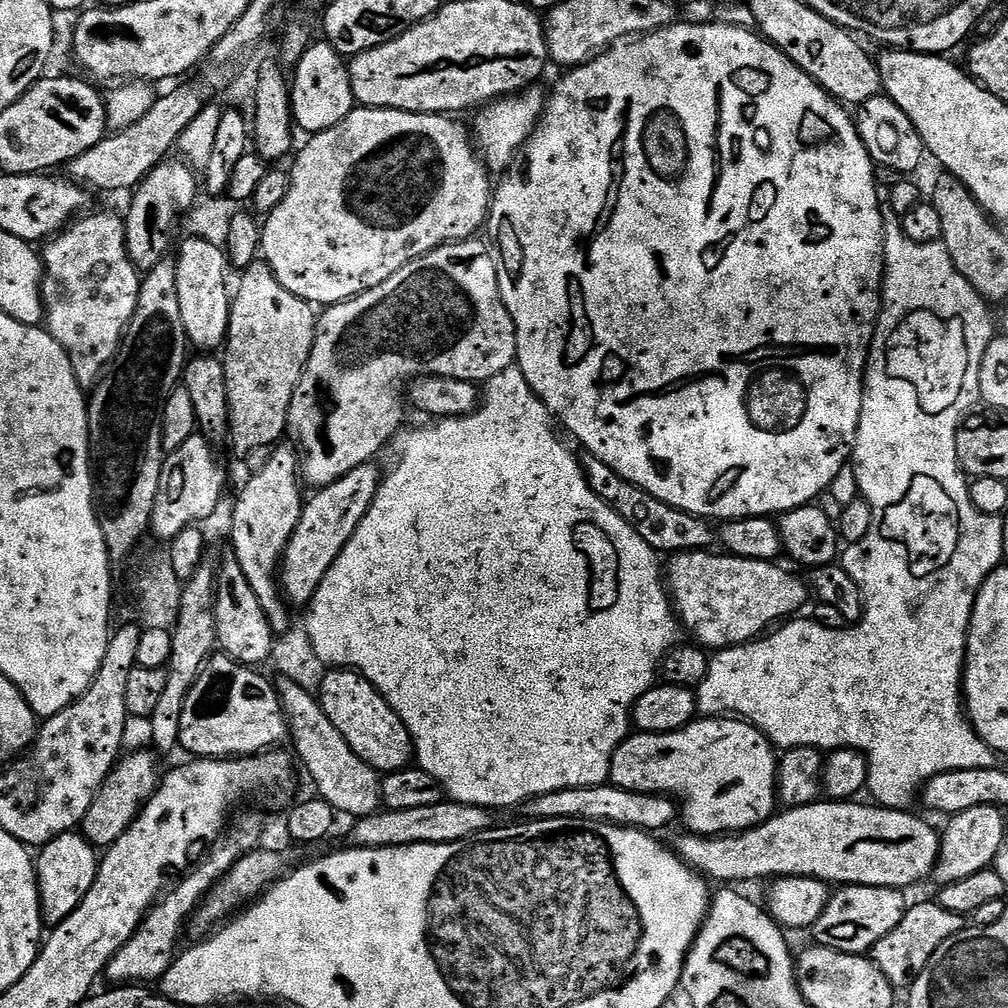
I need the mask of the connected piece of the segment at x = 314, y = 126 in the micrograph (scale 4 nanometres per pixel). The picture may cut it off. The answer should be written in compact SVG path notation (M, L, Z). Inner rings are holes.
M313 42L308 45L306 54L296 63L294 75L291 77L292 119L295 127L307 134L315 134L322 130L330 130L330 126L338 126L346 114L354 107L352 87L348 78L348 65L327 42Z

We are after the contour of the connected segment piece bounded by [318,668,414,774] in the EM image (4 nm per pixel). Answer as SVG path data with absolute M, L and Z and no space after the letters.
M347 668L325 671L318 699L326 718L334 722L334 730L346 738L350 750L362 758L378 774L401 772L413 763L412 739L398 714L378 694L376 687L360 673Z

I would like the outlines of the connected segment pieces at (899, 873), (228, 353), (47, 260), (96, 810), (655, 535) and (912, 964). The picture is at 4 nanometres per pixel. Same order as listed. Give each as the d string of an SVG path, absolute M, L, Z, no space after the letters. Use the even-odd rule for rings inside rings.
M817 802L810 806L801 808L789 808L779 814L773 814L765 824L760 824L757 828L748 828L744 832L733 832L723 836L697 836L695 834L684 834L677 844L674 844L674 851L685 864L695 868L701 876L709 881L715 880L764 880L767 876L779 878L781 876L812 876L815 880L822 880L832 886L851 886L861 884L871 888L895 888L897 890L908 890L911 884L916 884L919 880L924 880L933 875L937 859L940 854L941 833L936 832L920 816L915 816L915 811L901 810L899 808L881 808L875 803L856 804L860 802Z
M266 263L251 264L239 276L240 285L235 285L231 297L232 313L222 359L228 395L228 436L233 450L248 456L259 448L271 449L283 437L280 435L285 435L290 402L314 346L318 312L278 283Z
M90 212L73 219L67 228L47 241L48 249L42 252L44 282L40 285L40 293L44 295L46 331L62 346L62 350L66 350L80 387L85 390L95 385L116 356L124 331L134 318L142 279L126 250L124 220L112 212Z
M147 751L121 755L106 782L102 782L94 802L90 802L90 810L86 810L82 821L82 834L93 848L107 850L114 842L118 842L118 838L122 838L122 834L126 834L128 827L136 821L140 809L156 793L156 787L162 779L162 768L156 765L157 753Z
M588 454L585 457L582 460L582 467L590 490L594 490L594 494L598 494L598 498L602 498L606 506L615 510L647 544L656 549L657 553L703 552L711 549L712 543L714 545L717 543L718 532L713 521L690 514L686 510L678 510L654 498L654 494L634 486L634 482L610 470L610 466L606 466L606 462L602 462L597 456Z
M938 902L932 904L916 904L905 911L902 922L877 942L871 950L872 963L886 974L886 978L892 984L893 989L904 990L916 981L918 974L926 970L930 958L934 958L934 950L946 942L946 938L954 938L963 932L966 927L965 917L946 910ZM901 988L901 989L900 989Z

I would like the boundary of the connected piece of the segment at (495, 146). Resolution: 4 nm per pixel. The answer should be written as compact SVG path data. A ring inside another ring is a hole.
M533 86L516 93L515 96L505 96L493 100L491 104L483 105L475 113L477 116L476 132L474 128L474 144L485 165L493 173L500 172L499 174L504 174L511 169L508 167L511 166L512 159L515 156L517 159L521 155L522 149L528 143L528 139L535 132L536 125L540 122L540 116L544 112L545 103L545 89L542 90L540 86Z

